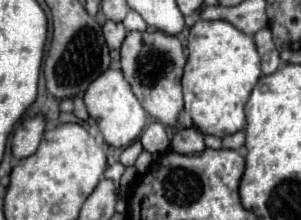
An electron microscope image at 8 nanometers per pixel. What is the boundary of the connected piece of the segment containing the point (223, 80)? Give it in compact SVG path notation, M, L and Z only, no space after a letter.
M198 20L188 36L188 62L182 76L186 110L200 132L224 138L244 130L244 106L260 78L260 56L254 40L224 20Z

